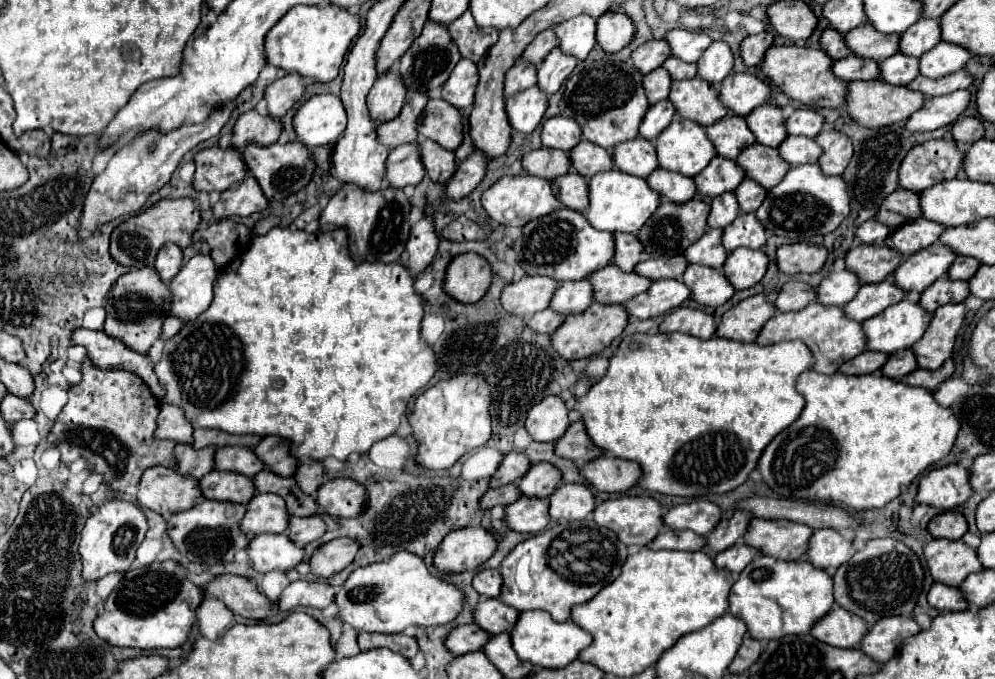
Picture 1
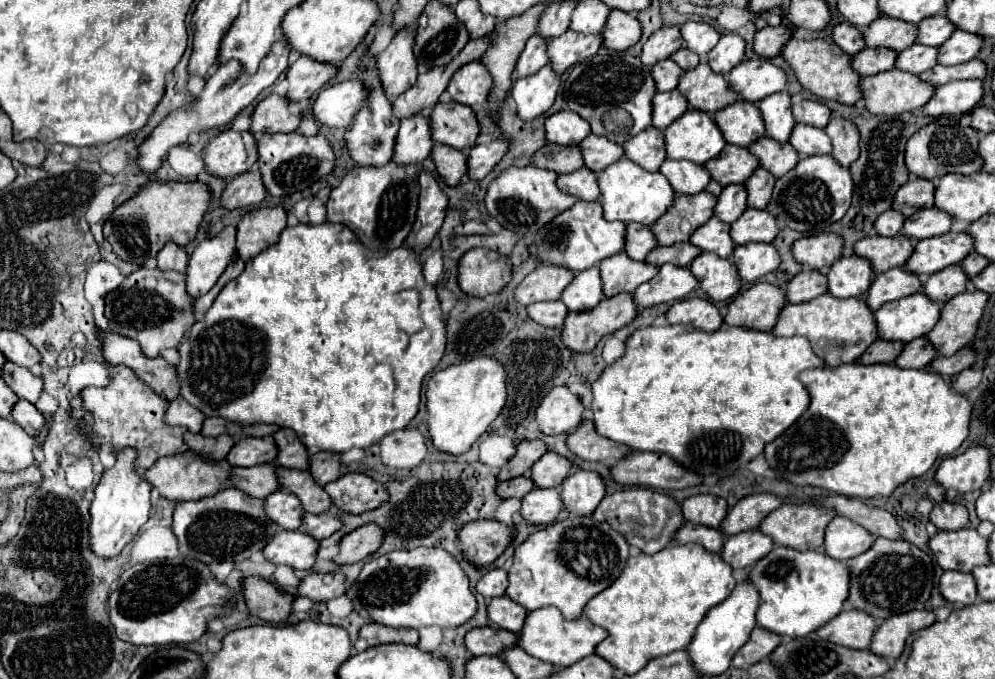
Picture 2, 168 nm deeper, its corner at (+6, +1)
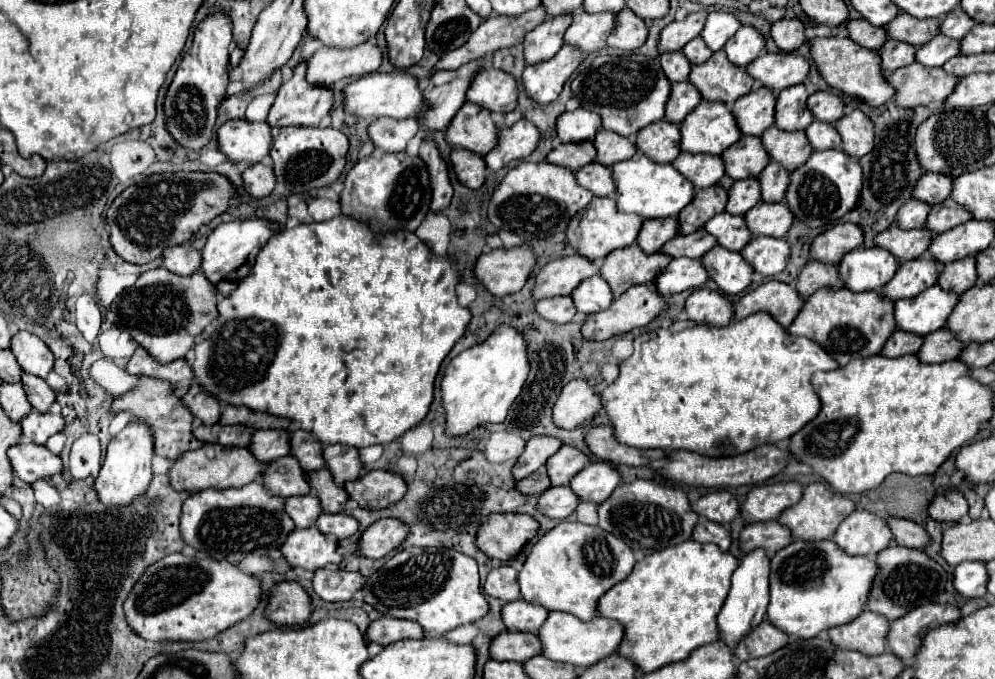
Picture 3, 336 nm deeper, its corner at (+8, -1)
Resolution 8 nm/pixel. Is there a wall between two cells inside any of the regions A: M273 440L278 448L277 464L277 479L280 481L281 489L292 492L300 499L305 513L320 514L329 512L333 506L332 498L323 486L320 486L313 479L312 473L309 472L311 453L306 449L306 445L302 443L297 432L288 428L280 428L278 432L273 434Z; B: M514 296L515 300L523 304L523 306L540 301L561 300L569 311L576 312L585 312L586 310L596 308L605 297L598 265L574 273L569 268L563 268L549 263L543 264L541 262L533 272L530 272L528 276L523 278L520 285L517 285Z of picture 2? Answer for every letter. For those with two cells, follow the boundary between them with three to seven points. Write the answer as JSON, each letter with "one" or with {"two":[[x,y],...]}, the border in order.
{"A":{"two":[[279,467],[294,468],[308,469]]},"B":{"two":[[575,273],[561,292],[559,299]]}}

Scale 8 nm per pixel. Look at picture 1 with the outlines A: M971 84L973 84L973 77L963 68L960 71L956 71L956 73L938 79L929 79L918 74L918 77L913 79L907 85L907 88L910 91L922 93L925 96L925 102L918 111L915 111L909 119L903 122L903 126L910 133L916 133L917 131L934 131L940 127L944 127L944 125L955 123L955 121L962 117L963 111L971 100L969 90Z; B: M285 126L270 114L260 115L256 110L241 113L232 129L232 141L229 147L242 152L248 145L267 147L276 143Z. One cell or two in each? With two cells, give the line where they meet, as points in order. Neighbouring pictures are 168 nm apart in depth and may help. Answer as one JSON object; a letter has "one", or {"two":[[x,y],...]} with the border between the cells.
{"A":{"two":[[968,90],[966,88],[959,88],[945,94],[925,98]]},"B":"one"}

